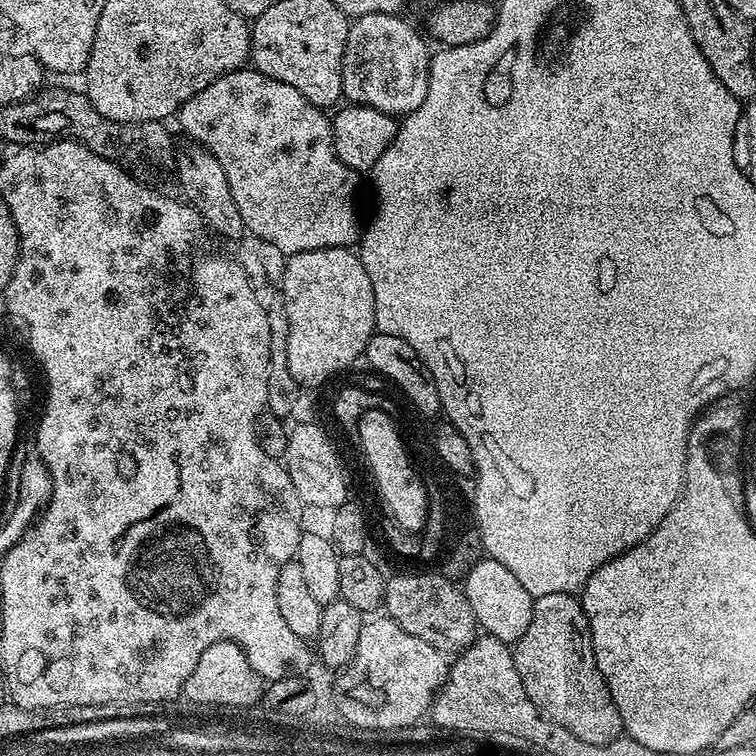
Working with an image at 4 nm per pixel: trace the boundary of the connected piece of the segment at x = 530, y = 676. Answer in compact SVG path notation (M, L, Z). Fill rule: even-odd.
M555 592L533 599L530 626L526 626L526 634L522 634L522 638L515 641L514 655L522 686L539 712L558 726L570 730L570 734L574 734L574 738L582 742L609 744L621 739L620 715L594 658L592 636L588 633L588 615L584 613L583 603L573 593Z

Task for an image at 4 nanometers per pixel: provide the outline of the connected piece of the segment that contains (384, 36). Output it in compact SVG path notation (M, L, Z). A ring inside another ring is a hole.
M366 14L349 23L342 62L343 99L348 104L370 106L397 118L422 106L428 89L429 41L423 35L420 37L404 19L403 15Z

